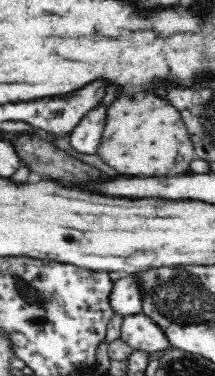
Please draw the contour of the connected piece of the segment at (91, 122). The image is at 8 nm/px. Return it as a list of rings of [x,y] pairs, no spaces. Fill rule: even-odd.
[[[97,104],[70,130],[68,136],[71,138],[73,149],[84,155],[97,154],[97,146],[105,128],[107,120],[107,106]]]

